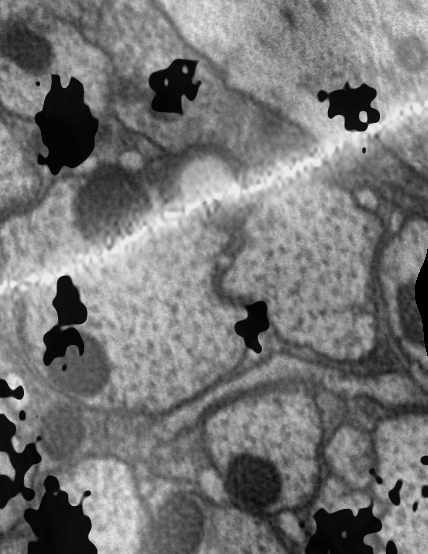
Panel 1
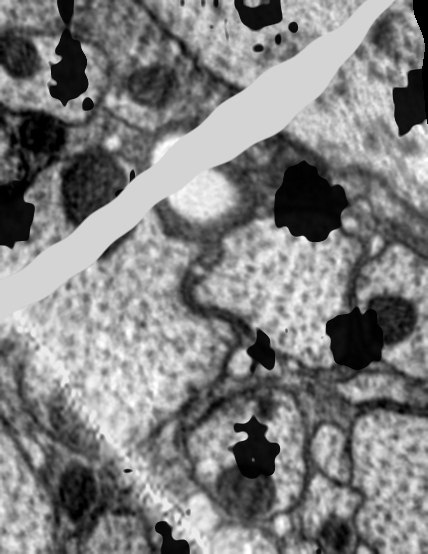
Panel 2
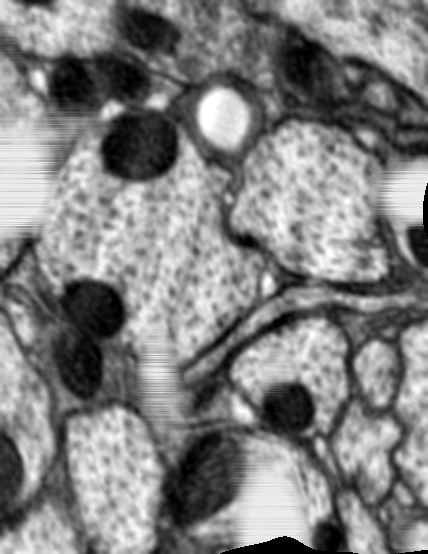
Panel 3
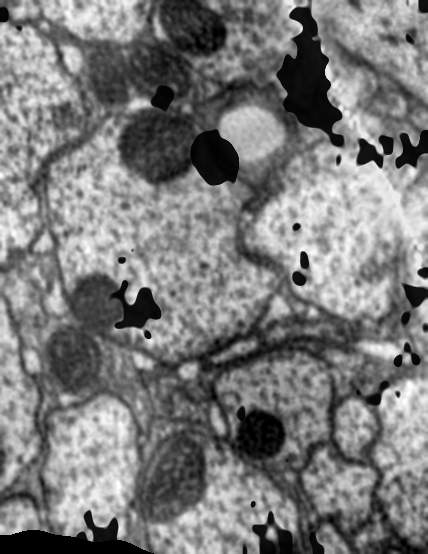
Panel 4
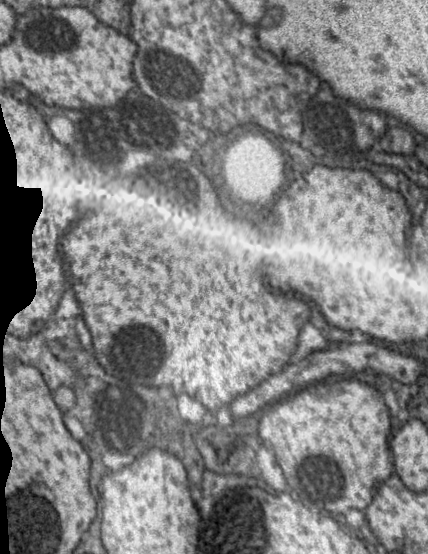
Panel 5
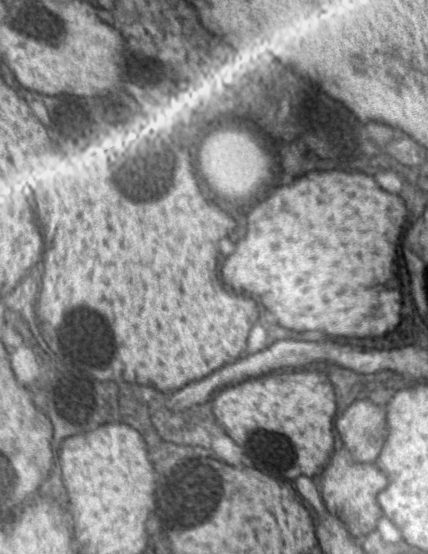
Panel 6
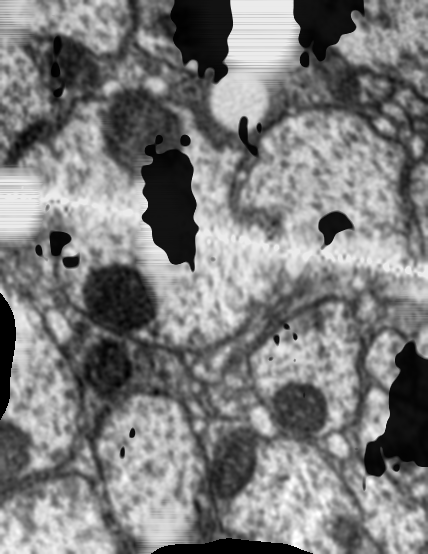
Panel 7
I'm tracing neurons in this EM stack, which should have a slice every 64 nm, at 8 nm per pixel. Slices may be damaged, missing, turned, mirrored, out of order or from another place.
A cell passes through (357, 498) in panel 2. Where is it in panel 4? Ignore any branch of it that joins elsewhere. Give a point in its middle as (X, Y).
(342, 491)

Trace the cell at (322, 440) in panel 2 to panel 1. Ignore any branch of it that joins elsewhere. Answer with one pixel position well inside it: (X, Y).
(350, 455)

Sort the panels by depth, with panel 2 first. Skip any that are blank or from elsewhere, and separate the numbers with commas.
2, 7, 1, 6, 3, 5, 4

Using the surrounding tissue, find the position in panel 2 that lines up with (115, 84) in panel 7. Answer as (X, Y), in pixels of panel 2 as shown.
(78, 146)

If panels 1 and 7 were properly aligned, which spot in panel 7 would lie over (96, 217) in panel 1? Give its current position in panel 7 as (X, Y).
(127, 145)

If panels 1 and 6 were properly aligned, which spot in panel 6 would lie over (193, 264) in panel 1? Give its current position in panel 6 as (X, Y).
(199, 243)

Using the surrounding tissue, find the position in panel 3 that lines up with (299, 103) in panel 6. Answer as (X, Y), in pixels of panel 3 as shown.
(276, 50)

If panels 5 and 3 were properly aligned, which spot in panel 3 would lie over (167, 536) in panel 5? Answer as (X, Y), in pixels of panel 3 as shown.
(130, 490)

